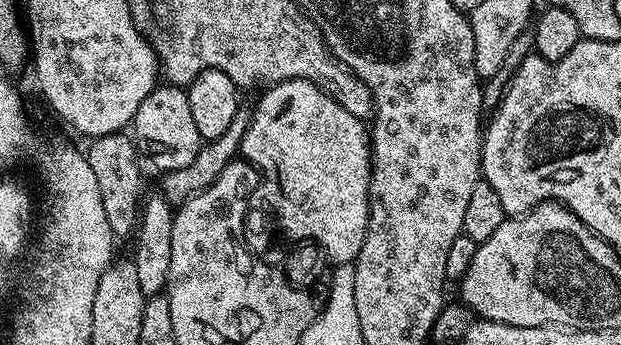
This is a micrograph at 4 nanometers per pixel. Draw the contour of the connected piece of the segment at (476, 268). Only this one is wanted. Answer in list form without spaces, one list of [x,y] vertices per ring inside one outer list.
[[[555,201],[537,203],[528,213],[509,216],[490,235],[490,239],[479,242],[474,260],[466,271],[466,275],[458,282],[459,300],[471,310],[477,318],[486,321],[497,321],[503,325],[514,327],[542,327],[548,325],[548,297],[540,297],[536,289],[532,289],[532,257],[536,257],[536,249],[540,249],[540,237],[544,233],[552,233],[552,229],[568,229],[568,225],[576,225],[572,221],[572,212]]]

